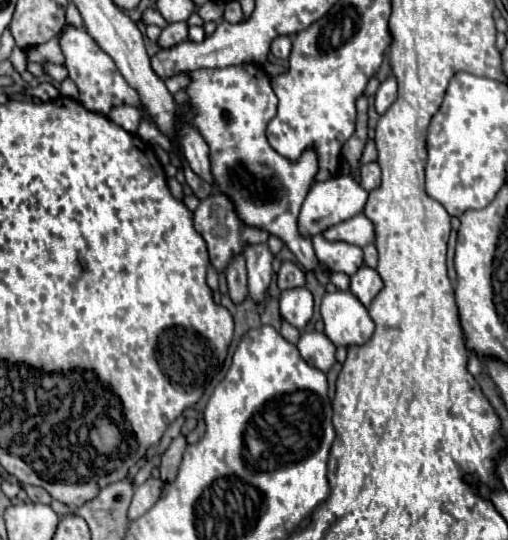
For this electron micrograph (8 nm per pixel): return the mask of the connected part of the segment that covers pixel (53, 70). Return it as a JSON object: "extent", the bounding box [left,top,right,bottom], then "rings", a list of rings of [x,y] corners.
{"extent":[44,64,68,82],"rings":[[[44,64],[44,70],[56,80],[56,82],[64,82],[68,78],[68,70],[66,66],[54,66],[54,64]]]}

